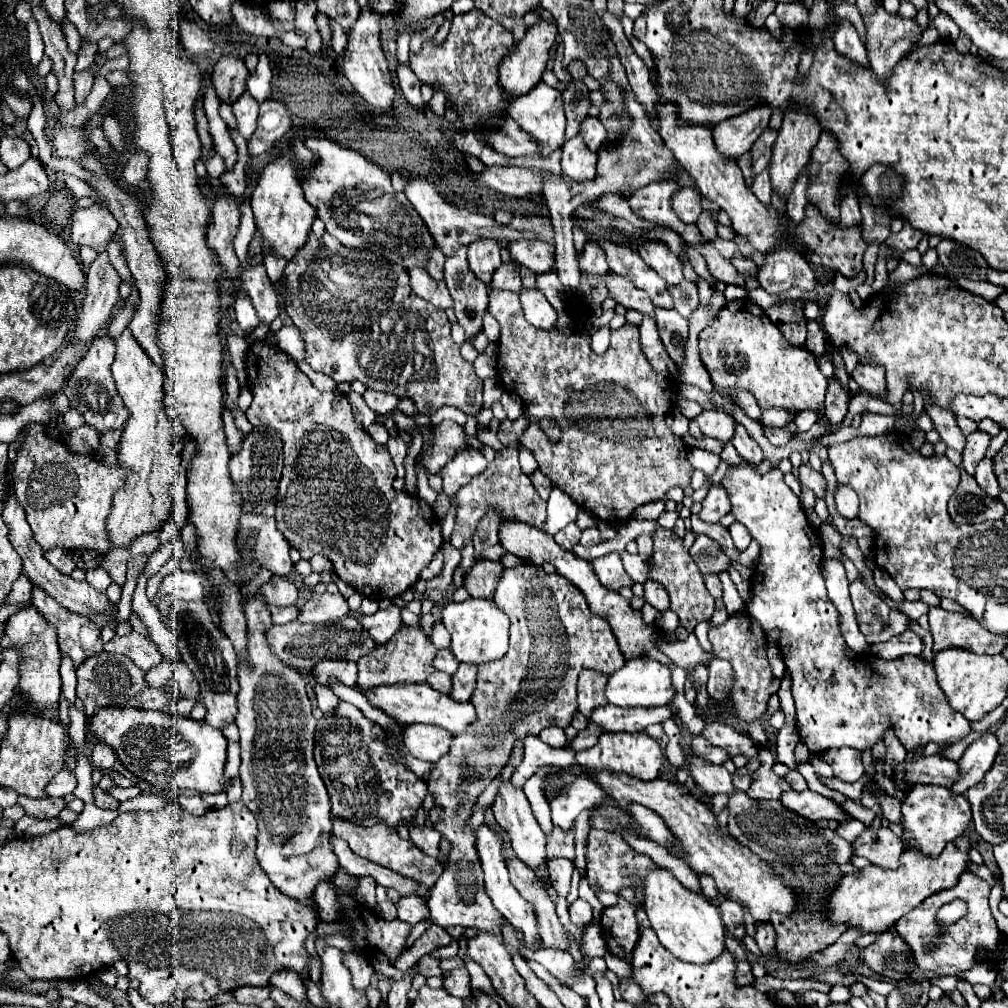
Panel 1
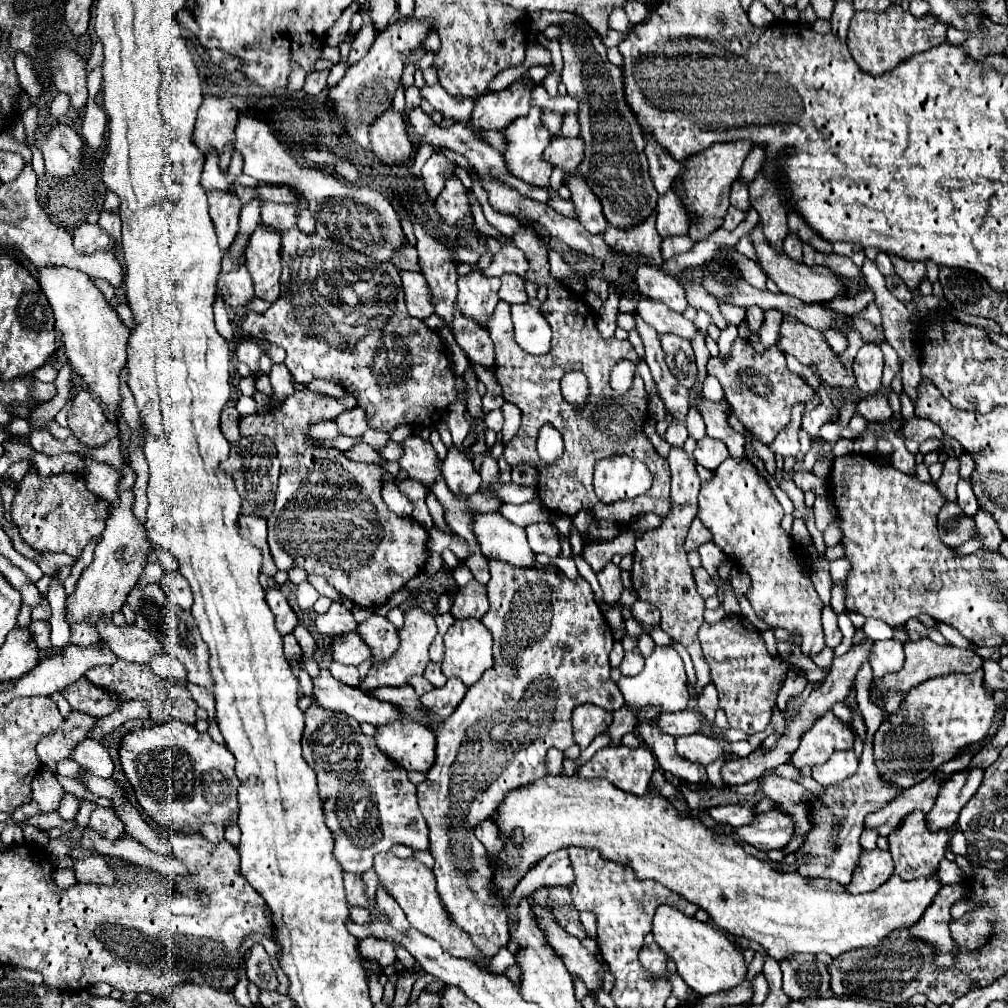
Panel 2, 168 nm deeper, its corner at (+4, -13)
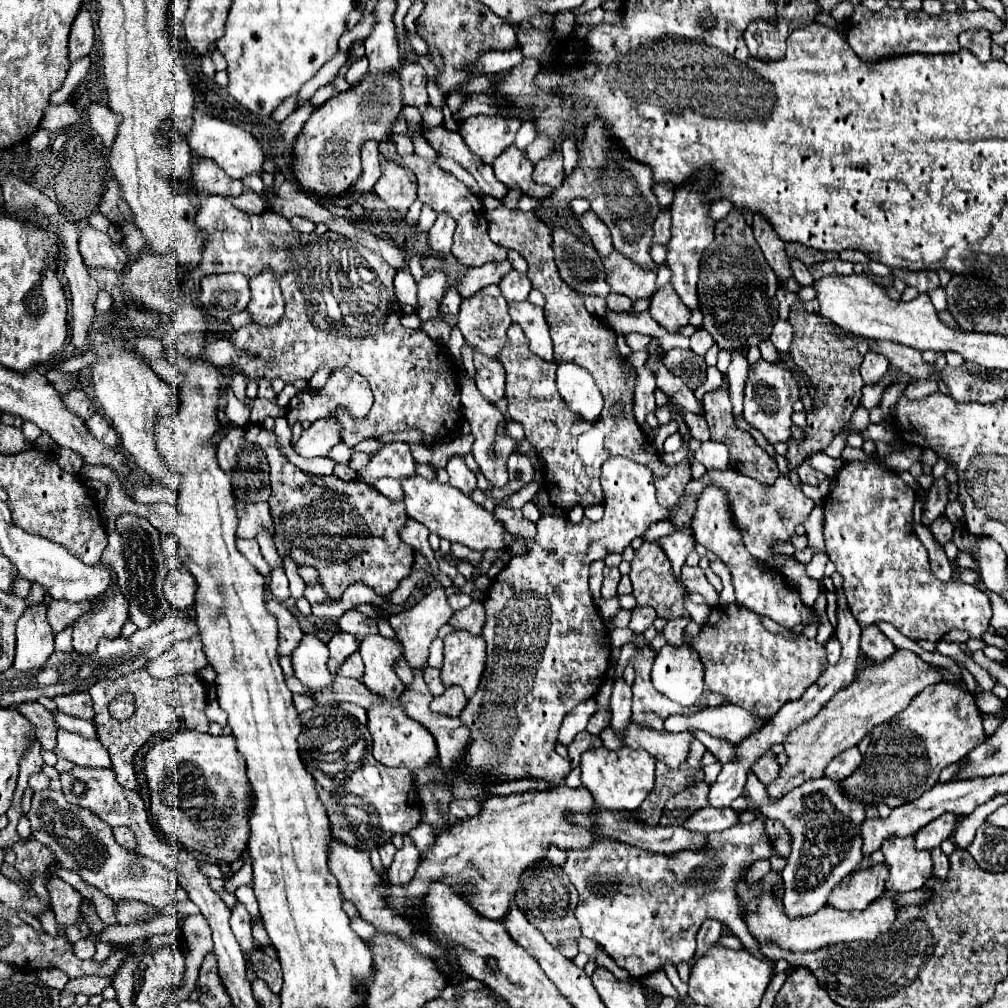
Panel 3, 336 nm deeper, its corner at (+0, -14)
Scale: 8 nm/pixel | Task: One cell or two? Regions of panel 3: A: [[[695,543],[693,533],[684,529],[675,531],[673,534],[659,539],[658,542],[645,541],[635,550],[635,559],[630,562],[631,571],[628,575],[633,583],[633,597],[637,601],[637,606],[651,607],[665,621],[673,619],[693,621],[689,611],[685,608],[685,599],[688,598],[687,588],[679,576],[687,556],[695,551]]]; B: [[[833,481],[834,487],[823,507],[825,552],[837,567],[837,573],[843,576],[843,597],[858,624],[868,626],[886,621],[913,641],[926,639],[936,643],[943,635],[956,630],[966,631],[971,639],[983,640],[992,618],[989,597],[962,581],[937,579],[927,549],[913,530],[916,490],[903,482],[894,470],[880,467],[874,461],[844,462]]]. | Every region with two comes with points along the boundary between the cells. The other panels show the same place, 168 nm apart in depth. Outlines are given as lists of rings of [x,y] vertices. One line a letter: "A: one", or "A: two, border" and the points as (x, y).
A: two, border (658, 541), (670, 561), (674, 573), (678, 577)
B: one

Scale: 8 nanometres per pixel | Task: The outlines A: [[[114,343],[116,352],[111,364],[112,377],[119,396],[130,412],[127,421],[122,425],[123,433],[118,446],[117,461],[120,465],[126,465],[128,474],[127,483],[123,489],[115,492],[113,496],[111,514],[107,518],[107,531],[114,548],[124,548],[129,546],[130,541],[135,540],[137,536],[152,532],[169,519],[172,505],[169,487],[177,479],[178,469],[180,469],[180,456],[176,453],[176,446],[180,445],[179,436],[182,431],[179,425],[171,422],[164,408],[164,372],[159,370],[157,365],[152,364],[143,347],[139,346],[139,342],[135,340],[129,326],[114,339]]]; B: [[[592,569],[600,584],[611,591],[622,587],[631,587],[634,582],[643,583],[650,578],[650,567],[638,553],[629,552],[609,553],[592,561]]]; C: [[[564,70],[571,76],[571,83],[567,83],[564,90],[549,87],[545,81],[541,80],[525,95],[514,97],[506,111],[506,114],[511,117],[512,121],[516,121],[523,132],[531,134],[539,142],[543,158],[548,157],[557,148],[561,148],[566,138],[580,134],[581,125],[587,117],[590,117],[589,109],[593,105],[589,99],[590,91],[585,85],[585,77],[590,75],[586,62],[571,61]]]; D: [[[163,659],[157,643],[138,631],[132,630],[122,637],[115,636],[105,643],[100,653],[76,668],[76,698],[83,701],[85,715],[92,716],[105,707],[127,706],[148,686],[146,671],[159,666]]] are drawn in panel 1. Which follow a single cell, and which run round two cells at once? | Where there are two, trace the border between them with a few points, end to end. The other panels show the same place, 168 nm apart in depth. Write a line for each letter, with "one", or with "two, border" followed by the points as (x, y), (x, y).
A: one
B: two, border (620, 554), (624, 570), (633, 582)
C: two, border (562, 90), (561, 95), (565, 116), (564, 135), (566, 137)
D: two, border (102, 650), (121, 652), (145, 671)

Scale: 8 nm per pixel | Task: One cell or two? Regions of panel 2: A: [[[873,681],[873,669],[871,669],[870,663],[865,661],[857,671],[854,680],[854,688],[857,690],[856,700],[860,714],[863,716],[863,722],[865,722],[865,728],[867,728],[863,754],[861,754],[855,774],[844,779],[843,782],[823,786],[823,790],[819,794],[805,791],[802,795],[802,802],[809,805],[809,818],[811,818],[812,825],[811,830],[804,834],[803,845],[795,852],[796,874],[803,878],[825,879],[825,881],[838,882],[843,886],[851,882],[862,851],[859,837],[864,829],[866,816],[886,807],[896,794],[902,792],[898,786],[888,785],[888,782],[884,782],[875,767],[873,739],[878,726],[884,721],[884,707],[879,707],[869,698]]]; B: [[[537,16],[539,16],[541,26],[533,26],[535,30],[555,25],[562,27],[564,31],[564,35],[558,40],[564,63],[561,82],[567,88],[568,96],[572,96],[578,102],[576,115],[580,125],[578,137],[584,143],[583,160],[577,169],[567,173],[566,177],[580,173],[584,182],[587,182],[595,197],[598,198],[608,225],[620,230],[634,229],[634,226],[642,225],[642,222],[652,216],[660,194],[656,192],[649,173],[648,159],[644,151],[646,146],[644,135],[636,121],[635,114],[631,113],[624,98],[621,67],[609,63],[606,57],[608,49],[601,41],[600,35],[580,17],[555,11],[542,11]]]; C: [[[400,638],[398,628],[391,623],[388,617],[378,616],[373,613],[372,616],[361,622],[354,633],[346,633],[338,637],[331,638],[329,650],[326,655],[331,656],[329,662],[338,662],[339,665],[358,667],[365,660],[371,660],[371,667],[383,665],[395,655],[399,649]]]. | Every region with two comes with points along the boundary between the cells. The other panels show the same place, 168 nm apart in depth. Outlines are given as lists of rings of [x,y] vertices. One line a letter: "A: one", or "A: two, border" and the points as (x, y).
A: one
B: one
C: two, border (356, 630), (360, 640), (369, 650), (368, 659)

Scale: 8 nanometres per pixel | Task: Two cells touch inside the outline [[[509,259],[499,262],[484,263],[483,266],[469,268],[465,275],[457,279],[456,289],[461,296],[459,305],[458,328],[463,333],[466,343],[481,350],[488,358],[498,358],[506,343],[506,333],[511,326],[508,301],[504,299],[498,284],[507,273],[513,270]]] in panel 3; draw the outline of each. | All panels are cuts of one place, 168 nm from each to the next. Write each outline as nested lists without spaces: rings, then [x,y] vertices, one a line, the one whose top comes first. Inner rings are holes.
[[[509,259],[499,262],[484,263],[483,266],[469,268],[465,275],[457,279],[458,290],[461,298],[471,298],[487,286],[499,284],[503,276],[513,270]]]
[[[498,284],[485,287],[471,298],[462,298],[458,317],[457,325],[466,343],[476,350],[481,350],[488,358],[498,358],[506,343],[507,330],[512,323],[508,301],[504,299]]]

